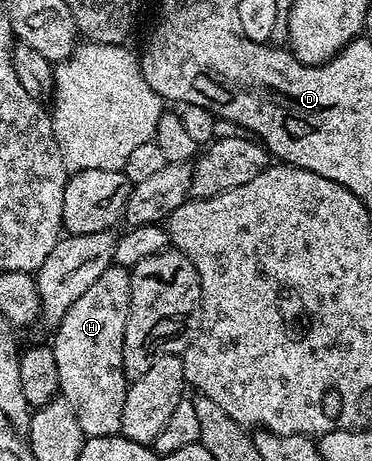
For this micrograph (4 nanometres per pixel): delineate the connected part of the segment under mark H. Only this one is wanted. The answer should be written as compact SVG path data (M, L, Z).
M110 265L99 276L95 283L67 308L66 314L52 331L51 347L54 352L56 367L59 370L60 397L67 400L67 404L75 412L75 420L79 420L79 428L87 436L98 433L97 427L97 386L106 386L113 390L117 382L126 381L123 368L123 332L126 331L127 316L130 308L130 276L131 272L124 266Z

